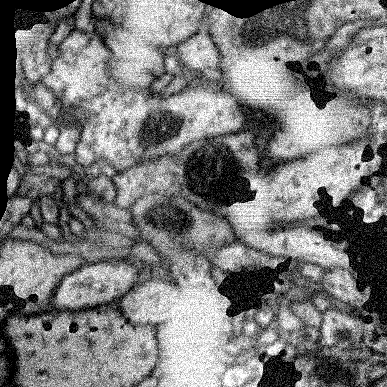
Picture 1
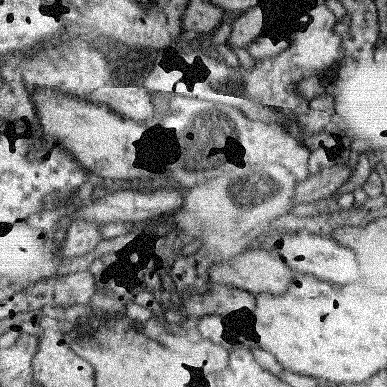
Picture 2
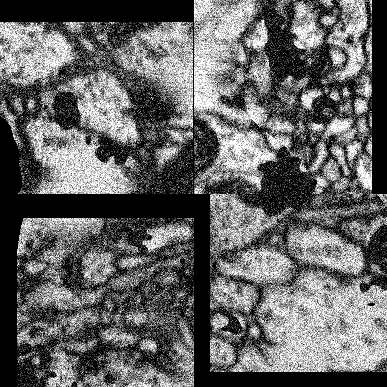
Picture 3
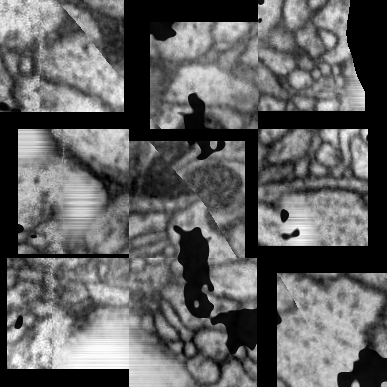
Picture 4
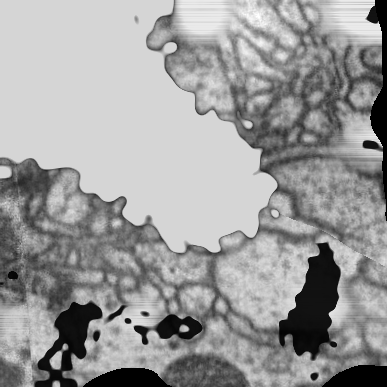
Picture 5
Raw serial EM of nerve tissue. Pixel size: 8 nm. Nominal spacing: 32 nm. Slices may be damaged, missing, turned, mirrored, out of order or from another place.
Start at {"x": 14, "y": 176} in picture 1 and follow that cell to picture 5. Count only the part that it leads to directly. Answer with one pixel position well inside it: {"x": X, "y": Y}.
{"x": 365, "y": 95}

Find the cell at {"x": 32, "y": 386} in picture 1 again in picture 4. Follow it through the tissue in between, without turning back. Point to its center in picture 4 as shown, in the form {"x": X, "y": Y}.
{"x": 323, "y": 329}

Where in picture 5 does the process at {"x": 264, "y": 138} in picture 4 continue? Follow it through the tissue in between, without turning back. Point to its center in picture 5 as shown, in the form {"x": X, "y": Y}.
{"x": 258, "y": 104}

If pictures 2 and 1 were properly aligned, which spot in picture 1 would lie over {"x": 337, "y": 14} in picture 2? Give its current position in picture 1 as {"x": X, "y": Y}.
{"x": 61, "y": 42}

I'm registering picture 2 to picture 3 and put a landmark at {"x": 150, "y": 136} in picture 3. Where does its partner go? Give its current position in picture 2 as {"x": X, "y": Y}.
{"x": 157, "y": 105}

